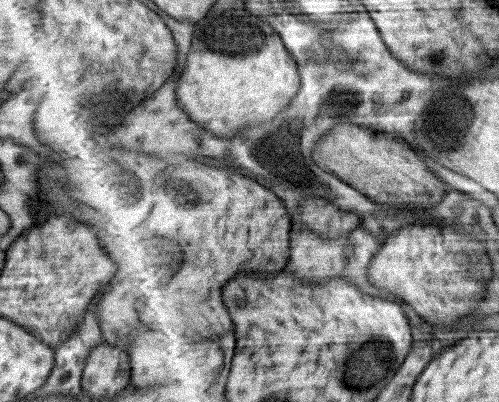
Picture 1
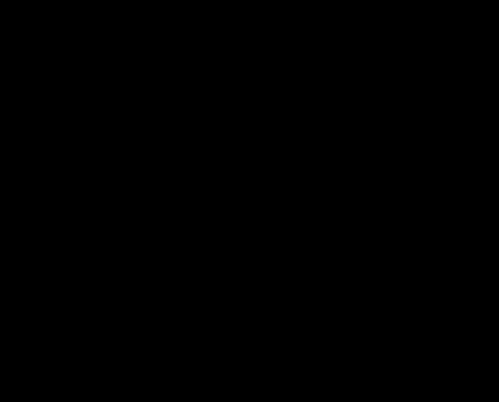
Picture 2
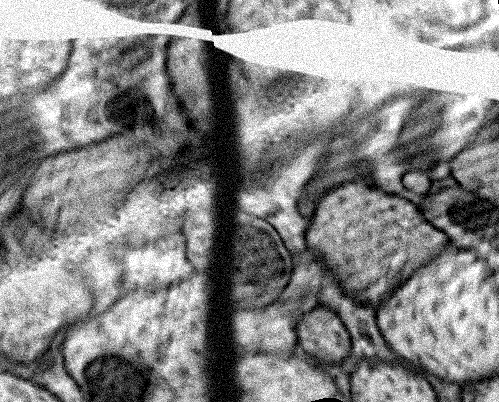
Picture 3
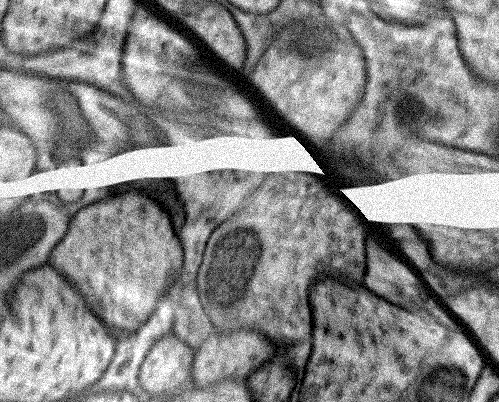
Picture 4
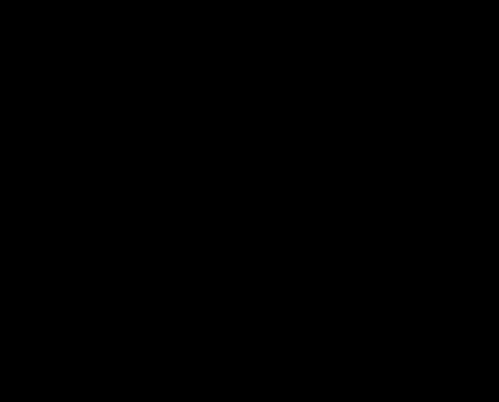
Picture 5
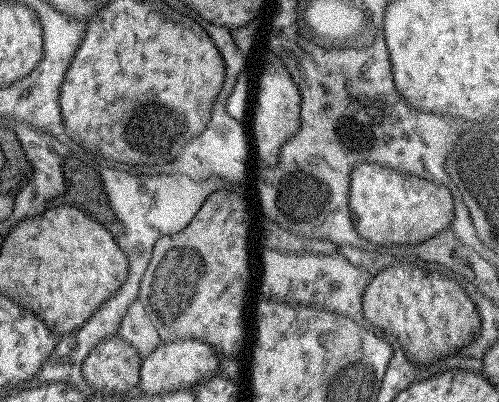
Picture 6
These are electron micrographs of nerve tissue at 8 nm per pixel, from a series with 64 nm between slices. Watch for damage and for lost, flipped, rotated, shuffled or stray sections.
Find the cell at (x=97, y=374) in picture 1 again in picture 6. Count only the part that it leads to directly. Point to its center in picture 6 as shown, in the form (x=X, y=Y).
(x=113, y=368)

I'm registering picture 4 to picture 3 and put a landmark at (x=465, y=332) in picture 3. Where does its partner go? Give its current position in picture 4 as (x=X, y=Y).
(x=26, y=362)

